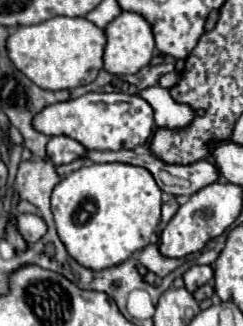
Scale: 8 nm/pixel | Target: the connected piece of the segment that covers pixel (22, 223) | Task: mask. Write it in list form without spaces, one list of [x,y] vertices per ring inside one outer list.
[[[18,213],[16,215],[16,227],[18,227],[18,231],[26,243],[32,243],[32,235],[34,235],[34,243],[36,243],[46,233],[46,223],[38,215]]]

